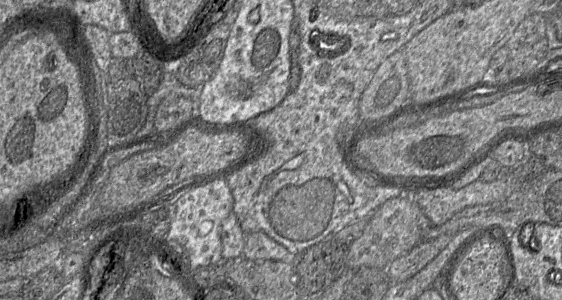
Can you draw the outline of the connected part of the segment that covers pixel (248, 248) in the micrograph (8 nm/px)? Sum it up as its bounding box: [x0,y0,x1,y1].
[242,231,291,260]

